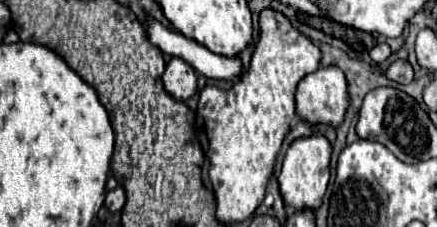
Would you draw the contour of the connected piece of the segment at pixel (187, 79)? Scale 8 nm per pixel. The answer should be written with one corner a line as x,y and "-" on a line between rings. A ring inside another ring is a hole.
171,58
161,78
163,78
165,90
175,100
187,100
197,92
197,74
191,68
191,64
187,64
185,60

